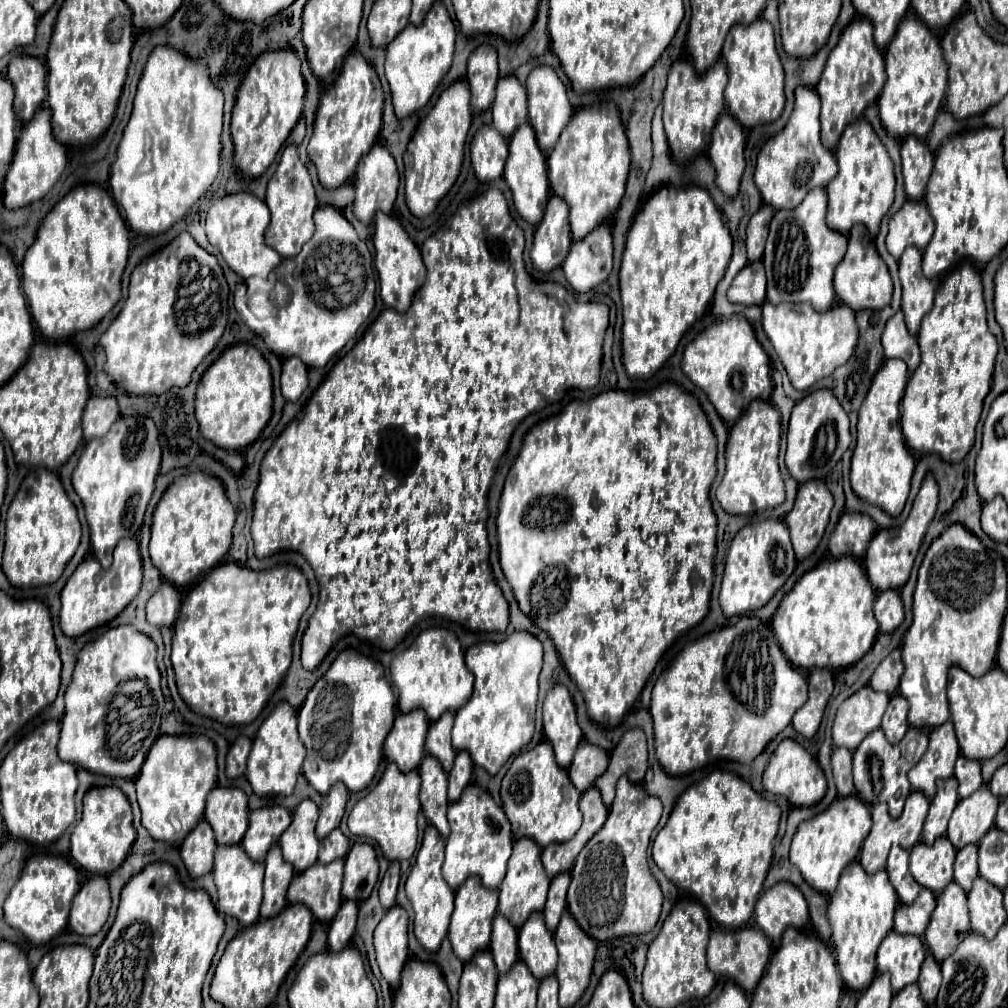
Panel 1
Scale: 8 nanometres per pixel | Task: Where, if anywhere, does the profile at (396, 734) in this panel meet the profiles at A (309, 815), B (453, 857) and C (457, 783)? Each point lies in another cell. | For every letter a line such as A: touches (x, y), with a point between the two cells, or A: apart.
A: apart
B: apart
C: apart

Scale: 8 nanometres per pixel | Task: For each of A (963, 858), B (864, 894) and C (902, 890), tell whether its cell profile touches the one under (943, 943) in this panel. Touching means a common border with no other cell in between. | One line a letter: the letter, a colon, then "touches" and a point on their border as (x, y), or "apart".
A: touches (960, 885)
B: apart
C: apart

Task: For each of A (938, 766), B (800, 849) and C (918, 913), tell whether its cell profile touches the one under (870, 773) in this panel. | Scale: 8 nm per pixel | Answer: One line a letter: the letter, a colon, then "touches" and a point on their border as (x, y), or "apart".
A: touches (918, 761)
B: touches (862, 799)
C: apart

